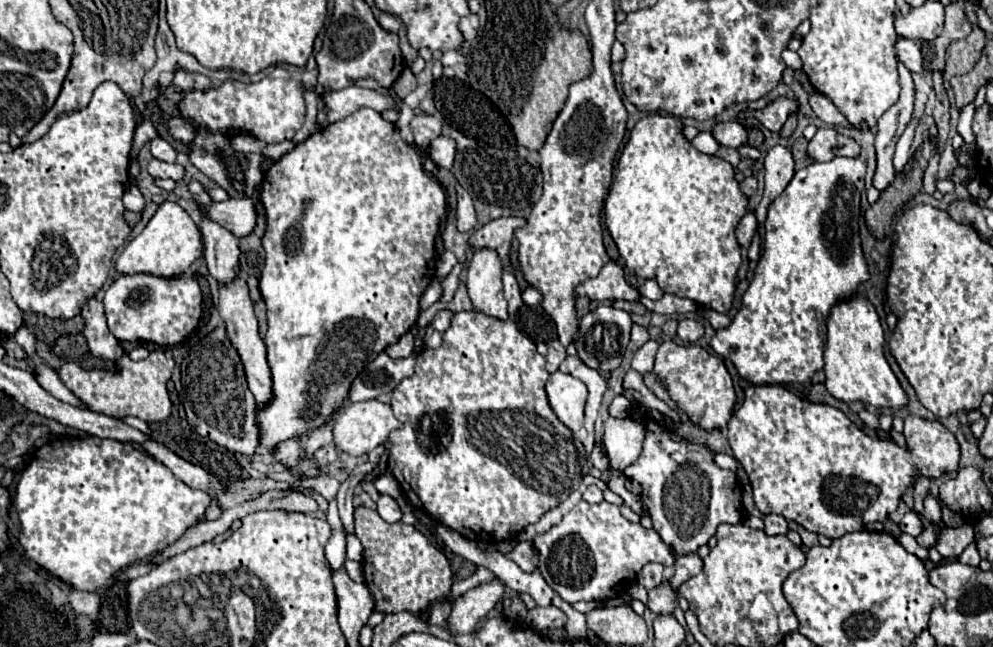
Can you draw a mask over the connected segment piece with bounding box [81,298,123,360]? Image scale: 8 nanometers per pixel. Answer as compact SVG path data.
M91 298L81 314L85 318L83 334L87 338L91 354L99 356L99 358L105 358L105 360L117 360L123 354L123 348L113 334L109 336L103 303Z

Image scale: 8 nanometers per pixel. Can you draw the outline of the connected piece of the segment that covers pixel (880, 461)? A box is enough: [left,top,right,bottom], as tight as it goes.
[727,384,961,540]

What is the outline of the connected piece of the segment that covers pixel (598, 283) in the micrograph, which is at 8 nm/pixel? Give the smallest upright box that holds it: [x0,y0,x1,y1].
[577,262,639,302]

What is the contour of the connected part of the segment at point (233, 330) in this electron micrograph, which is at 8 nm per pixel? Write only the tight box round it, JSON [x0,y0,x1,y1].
[219,274,273,406]

